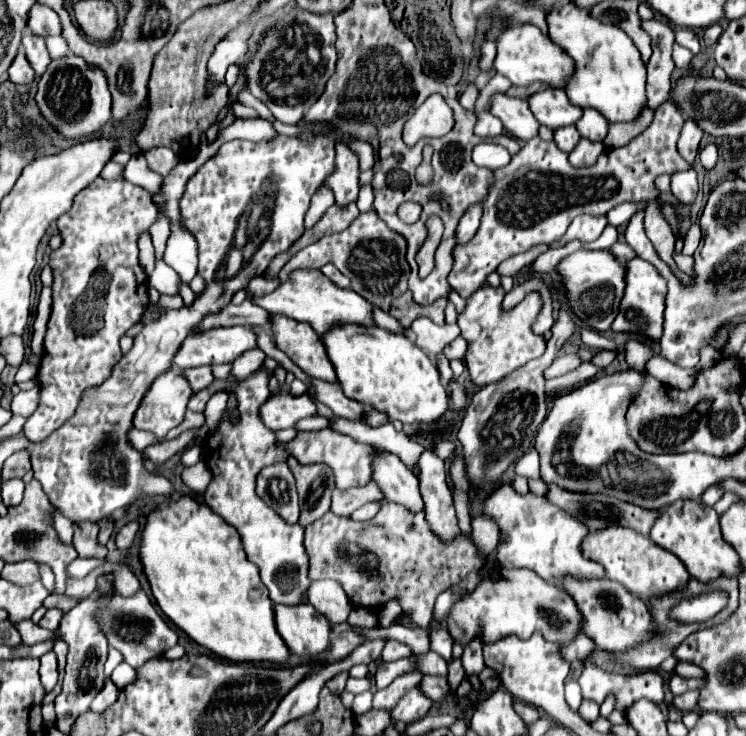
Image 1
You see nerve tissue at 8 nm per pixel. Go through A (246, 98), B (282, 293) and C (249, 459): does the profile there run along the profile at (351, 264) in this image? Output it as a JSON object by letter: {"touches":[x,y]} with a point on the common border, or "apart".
{"A":"apart","B":{"touches":[299,267]},"C":"apart"}

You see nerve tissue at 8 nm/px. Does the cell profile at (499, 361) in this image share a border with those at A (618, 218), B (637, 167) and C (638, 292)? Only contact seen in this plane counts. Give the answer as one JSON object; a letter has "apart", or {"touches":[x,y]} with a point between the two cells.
{"A":"apart","B":{"touches":[476,290]},"C":"apart"}

